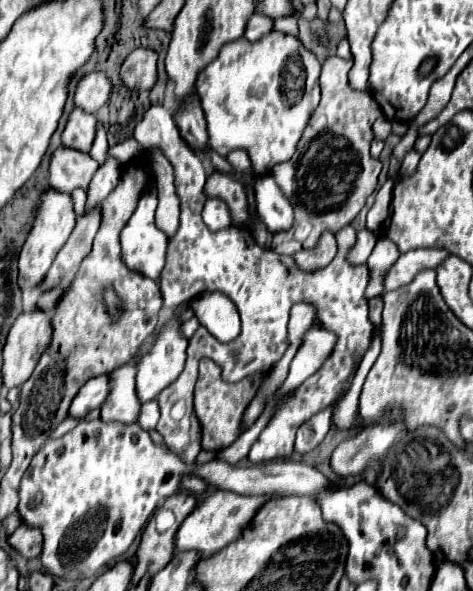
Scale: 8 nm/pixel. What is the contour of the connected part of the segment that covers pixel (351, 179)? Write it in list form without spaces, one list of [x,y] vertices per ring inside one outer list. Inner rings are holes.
[[[329,57],[321,69],[321,103],[315,109],[297,153],[275,167],[275,181],[295,209],[295,223],[287,233],[275,233],[271,249],[293,255],[301,249],[313,249],[325,231],[333,235],[349,225],[363,209],[367,197],[377,187],[381,161],[369,155],[373,141],[373,123],[383,115],[377,101],[365,91],[353,91],[347,85],[351,61]]]

